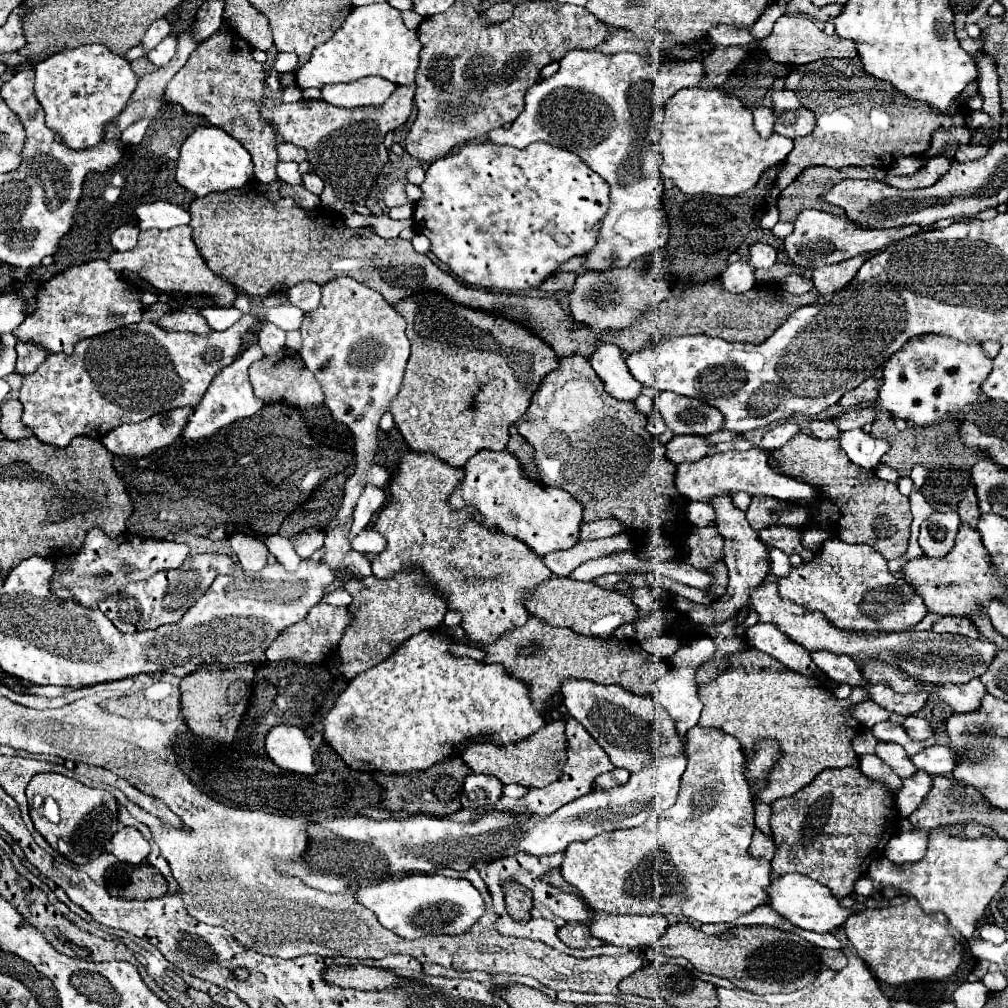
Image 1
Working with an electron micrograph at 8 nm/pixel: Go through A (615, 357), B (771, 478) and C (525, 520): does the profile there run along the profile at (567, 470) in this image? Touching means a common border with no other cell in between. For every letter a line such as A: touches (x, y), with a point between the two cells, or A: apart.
A: touches (604, 387)
B: touches (676, 487)
C: touches (570, 494)

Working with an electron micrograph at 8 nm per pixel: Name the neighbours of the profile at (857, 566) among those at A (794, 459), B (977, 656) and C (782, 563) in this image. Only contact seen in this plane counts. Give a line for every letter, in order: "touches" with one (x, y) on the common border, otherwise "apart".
A: touches (861, 543)
B: touches (813, 610)
C: touches (785, 575)

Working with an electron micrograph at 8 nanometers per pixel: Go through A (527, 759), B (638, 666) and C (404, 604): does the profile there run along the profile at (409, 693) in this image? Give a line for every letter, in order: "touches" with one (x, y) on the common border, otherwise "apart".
A: touches (507, 742)
B: touches (518, 680)
C: touches (373, 666)

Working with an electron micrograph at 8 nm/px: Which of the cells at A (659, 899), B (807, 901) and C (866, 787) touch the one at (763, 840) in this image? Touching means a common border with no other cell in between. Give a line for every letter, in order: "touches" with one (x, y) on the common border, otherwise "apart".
A: touches (753, 856)
B: apart
C: touches (776, 847)

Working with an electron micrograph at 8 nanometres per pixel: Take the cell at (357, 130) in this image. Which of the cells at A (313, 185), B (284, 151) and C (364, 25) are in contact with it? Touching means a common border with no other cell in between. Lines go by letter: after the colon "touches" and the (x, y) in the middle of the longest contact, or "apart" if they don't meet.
A: touches (321, 179)
B: touches (295, 145)
C: touches (405, 83)

